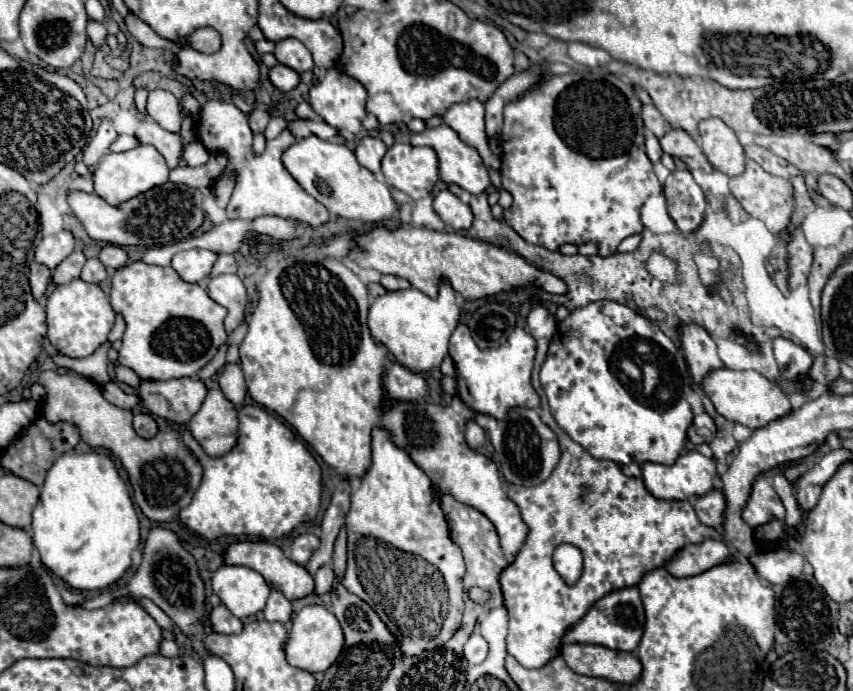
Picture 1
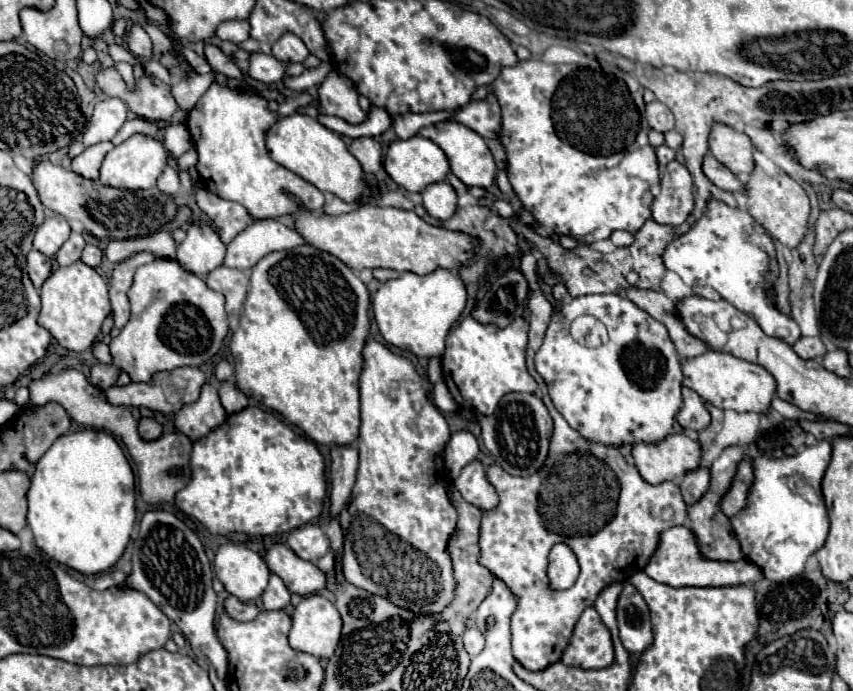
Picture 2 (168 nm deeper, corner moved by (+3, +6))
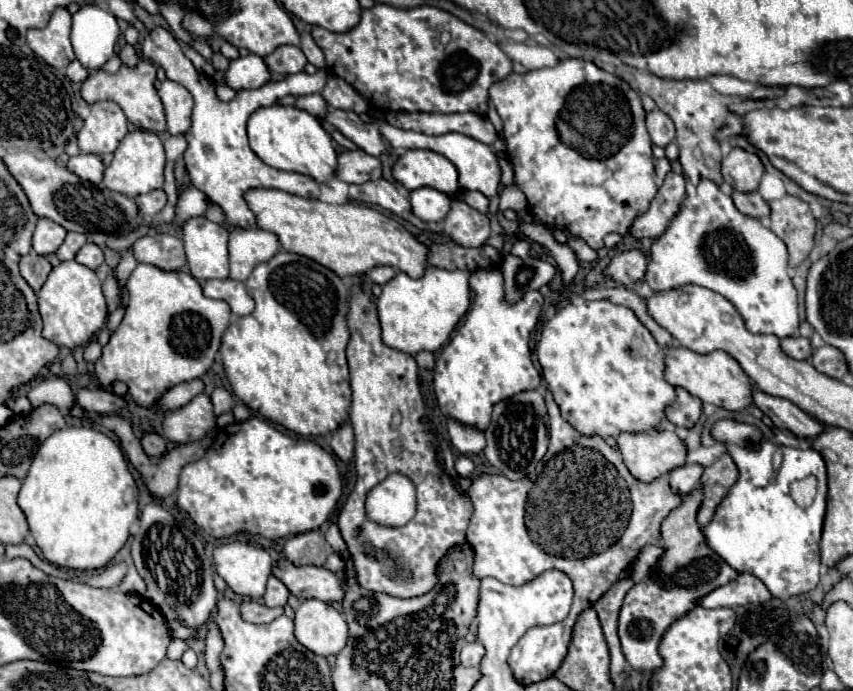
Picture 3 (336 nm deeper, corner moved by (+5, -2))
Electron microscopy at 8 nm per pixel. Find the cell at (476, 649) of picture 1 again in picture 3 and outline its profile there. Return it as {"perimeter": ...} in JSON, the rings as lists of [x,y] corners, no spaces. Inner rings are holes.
{"perimeter":[[[479,641],[467,643],[461,651],[461,665],[463,667],[479,667],[483,655],[485,655],[485,647]]]}

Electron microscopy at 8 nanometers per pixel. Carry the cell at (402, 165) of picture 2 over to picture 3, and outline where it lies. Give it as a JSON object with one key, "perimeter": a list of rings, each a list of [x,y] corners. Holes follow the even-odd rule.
{"perimeter":[[[405,151],[393,167],[393,177],[409,191],[419,187],[433,187],[445,195],[455,195],[459,191],[457,169],[435,151]]]}

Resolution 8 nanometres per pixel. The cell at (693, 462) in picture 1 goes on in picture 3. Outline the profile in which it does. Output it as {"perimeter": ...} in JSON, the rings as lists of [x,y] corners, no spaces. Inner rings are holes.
{"perimeter":[[[643,431],[643,433],[619,433],[617,449],[623,455],[623,461],[633,477],[649,483],[685,463],[685,443],[673,431]]]}

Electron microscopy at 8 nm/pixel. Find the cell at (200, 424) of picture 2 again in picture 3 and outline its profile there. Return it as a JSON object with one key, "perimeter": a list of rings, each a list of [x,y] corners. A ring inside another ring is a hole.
{"perimeter":[[[201,393],[185,407],[167,411],[163,419],[163,435],[173,443],[191,443],[203,439],[215,427],[215,413],[211,399]]]}

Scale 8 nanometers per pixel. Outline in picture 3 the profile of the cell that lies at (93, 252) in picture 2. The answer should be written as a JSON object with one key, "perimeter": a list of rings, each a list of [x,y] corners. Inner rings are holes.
{"perimeter":[[[85,243],[77,255],[75,255],[75,261],[89,267],[89,269],[97,269],[101,263],[103,263],[103,251],[95,245],[95,243]]]}

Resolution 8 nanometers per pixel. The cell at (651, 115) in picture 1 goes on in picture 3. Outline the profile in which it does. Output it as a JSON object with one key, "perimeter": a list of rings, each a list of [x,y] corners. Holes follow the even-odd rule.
{"perimeter":[[[653,109],[651,113],[647,113],[647,129],[649,129],[653,145],[667,147],[675,139],[673,121],[659,109]]]}

